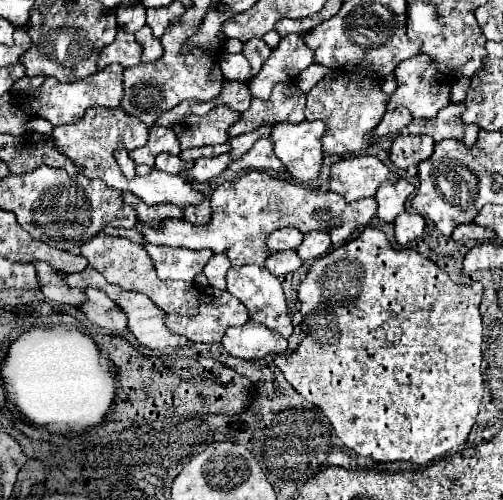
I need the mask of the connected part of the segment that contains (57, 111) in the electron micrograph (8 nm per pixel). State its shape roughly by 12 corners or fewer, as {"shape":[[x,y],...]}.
{"shape":[[124,67],[60,83],[46,79],[28,105],[52,125],[90,107],[120,107]]}

